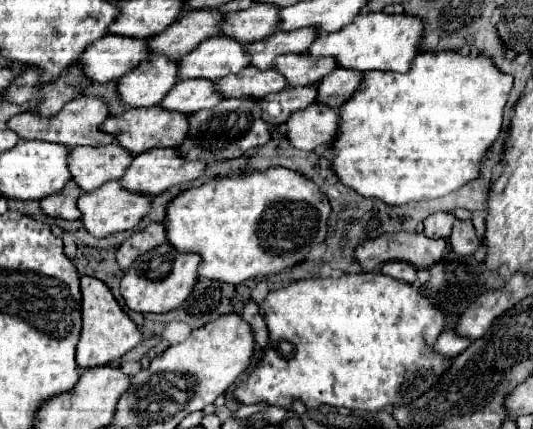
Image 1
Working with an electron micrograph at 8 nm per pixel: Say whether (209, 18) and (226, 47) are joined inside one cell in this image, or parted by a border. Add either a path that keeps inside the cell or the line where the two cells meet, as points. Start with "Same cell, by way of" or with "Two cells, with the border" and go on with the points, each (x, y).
Two cells, with the border (177, 59), (183, 58), (191, 53), (191, 51), (194, 51), (205, 39), (219, 36), (221, 33)

